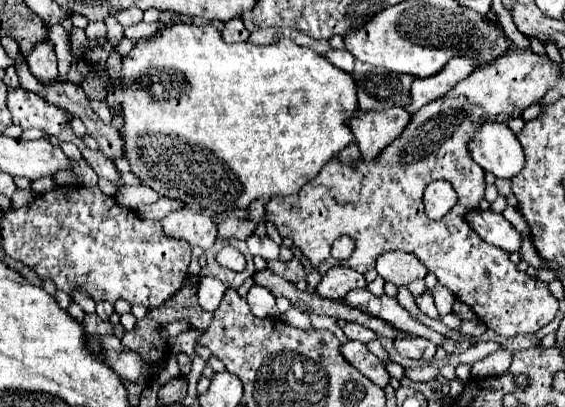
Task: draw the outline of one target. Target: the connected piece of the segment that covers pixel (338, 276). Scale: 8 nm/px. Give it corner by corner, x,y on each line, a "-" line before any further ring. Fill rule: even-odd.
332,267
328,275
322,277
322,283
316,287
316,293
328,299
344,299
344,295
352,289
364,289
366,279
362,273
350,271
346,267

